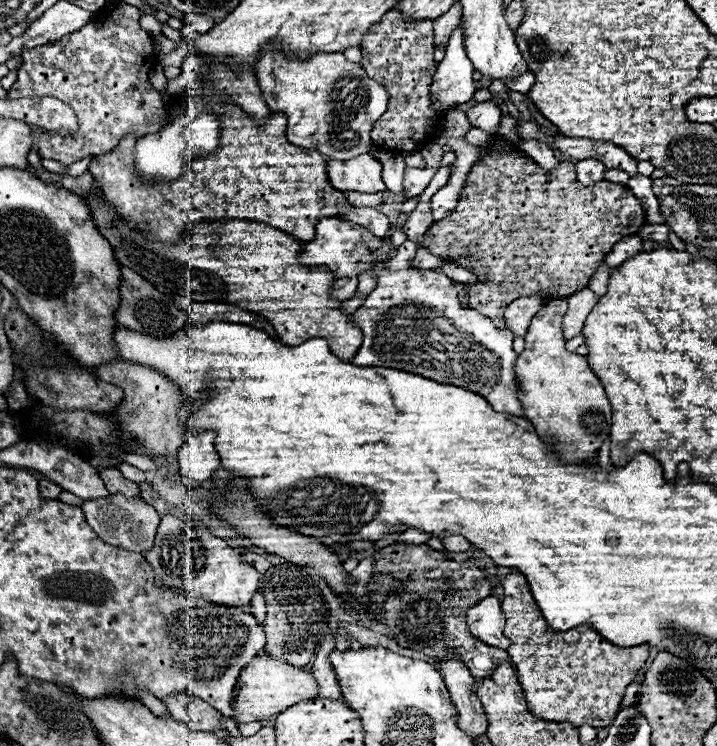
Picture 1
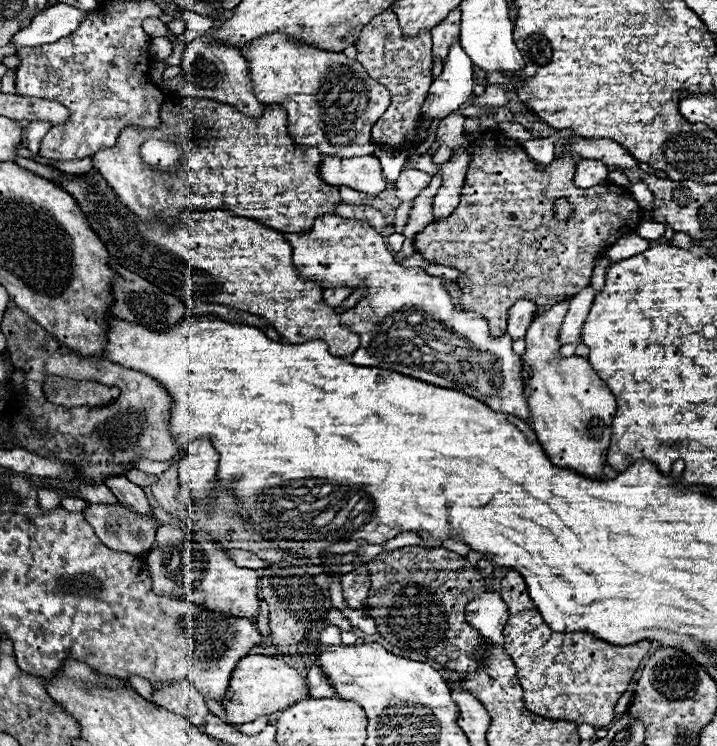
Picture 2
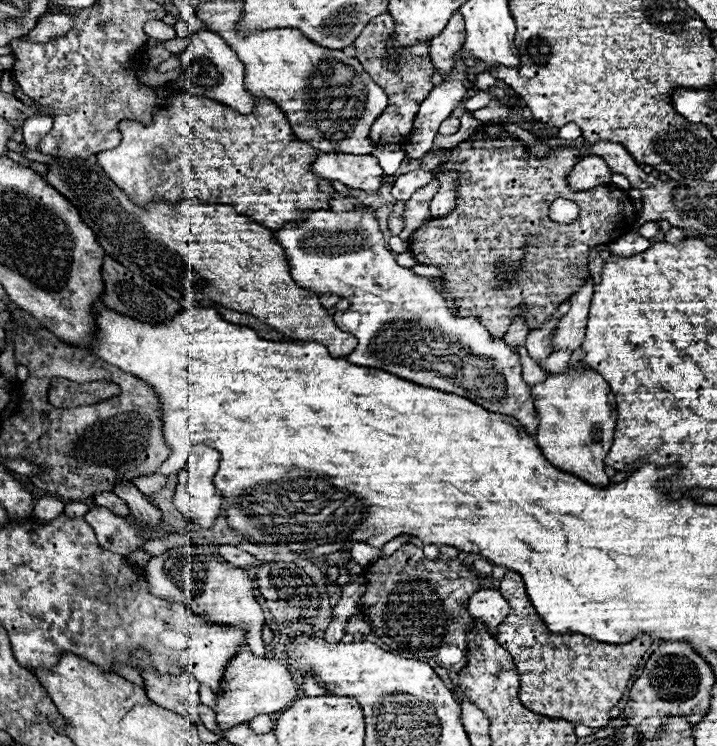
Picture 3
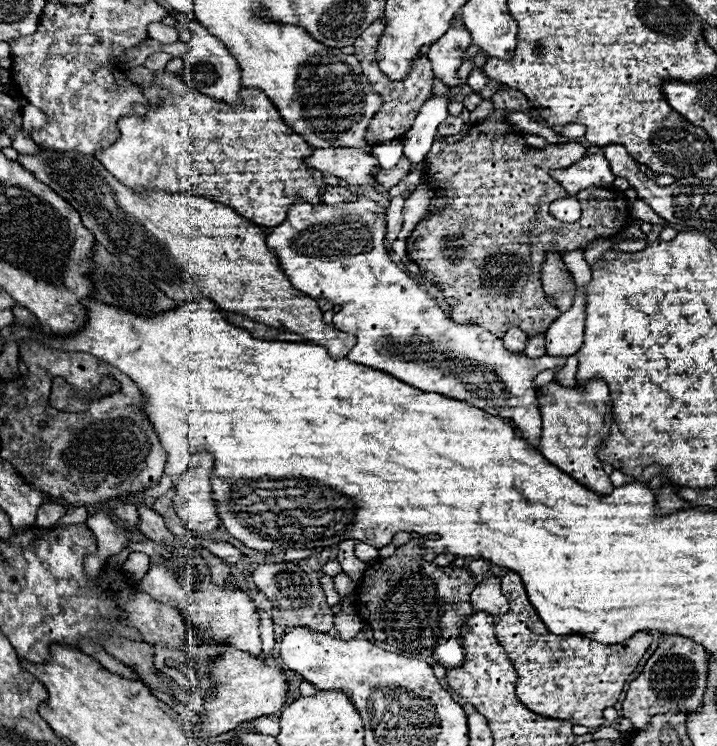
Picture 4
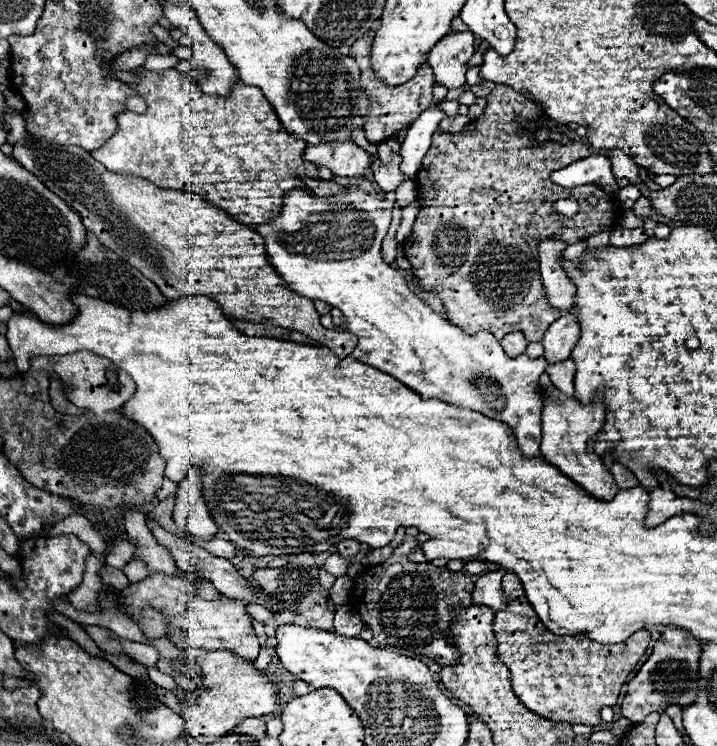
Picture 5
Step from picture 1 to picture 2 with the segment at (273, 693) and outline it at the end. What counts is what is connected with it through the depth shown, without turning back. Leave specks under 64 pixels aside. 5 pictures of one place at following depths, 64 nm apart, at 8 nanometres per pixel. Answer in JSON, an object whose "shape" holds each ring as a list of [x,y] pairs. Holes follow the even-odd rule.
{"shape":[[[248,654],[238,662],[238,666],[230,676],[230,686],[222,700],[222,708],[226,710],[226,722],[238,726],[252,722],[258,716],[268,716],[272,712],[286,710],[288,706],[292,706],[302,698],[308,698],[308,686],[306,678],[300,676],[296,668],[288,666],[280,658]]]}

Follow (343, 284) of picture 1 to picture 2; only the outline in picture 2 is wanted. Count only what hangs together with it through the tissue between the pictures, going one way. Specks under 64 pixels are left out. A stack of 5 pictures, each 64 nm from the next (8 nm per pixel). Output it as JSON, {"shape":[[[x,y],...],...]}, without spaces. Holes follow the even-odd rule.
{"shape":[[[330,288],[330,290],[326,290],[324,292],[324,302],[328,304],[328,306],[332,306],[332,308],[336,308],[336,306],[340,306],[348,296],[352,294],[352,288]]]}

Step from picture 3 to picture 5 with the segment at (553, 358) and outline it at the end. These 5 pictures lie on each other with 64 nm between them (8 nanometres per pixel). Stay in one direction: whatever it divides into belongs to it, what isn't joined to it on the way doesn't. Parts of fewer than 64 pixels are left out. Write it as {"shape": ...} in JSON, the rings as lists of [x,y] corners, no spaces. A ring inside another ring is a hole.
{"shape":[[[348,186],[342,192],[328,198],[314,196],[302,188],[292,188],[282,198],[280,216],[274,216],[268,224],[252,224],[250,228],[264,238],[266,256],[272,268],[278,272],[278,276],[288,284],[292,292],[310,300],[328,302],[330,306],[342,310],[343,328],[358,336],[358,346],[352,352],[356,360],[394,376],[396,380],[418,392],[422,398],[436,398],[446,404],[468,408],[484,416],[496,418],[500,422],[506,422],[516,436],[522,456],[542,458],[540,416],[544,400],[540,400],[538,378],[548,362],[544,358],[530,360],[526,354],[518,358],[508,358],[494,336],[490,336],[488,332],[468,336],[460,328],[452,326],[448,320],[440,318],[440,314],[432,312],[430,306],[424,304],[408,288],[404,276],[396,268],[388,266],[380,254],[380,244],[390,226],[394,200],[396,196],[392,192],[386,196],[386,200],[378,200],[364,190],[358,190],[358,186]],[[480,378],[484,380],[484,390],[478,384]]]}

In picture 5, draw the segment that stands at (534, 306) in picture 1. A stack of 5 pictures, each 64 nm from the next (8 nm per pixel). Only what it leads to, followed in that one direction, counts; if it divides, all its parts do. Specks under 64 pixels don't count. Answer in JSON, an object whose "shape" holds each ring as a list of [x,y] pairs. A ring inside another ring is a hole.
{"shape":[[[510,332],[510,334],[506,334],[506,336],[500,340],[500,344],[502,344],[506,356],[512,356],[512,358],[524,354],[524,350],[526,350],[526,346],[528,346],[526,338],[524,338],[520,332]]]}

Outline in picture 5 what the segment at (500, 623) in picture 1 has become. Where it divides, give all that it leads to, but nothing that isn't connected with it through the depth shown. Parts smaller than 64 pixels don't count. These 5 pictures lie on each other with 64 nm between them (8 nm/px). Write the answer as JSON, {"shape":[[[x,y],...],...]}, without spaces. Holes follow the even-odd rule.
{"shape":[[[500,568],[496,572],[488,572],[488,574],[480,576],[476,580],[472,600],[476,604],[484,604],[484,606],[490,606],[494,610],[506,608],[506,594],[502,592],[502,586],[500,586],[500,580],[502,580],[504,574],[506,574],[506,570]]]}

